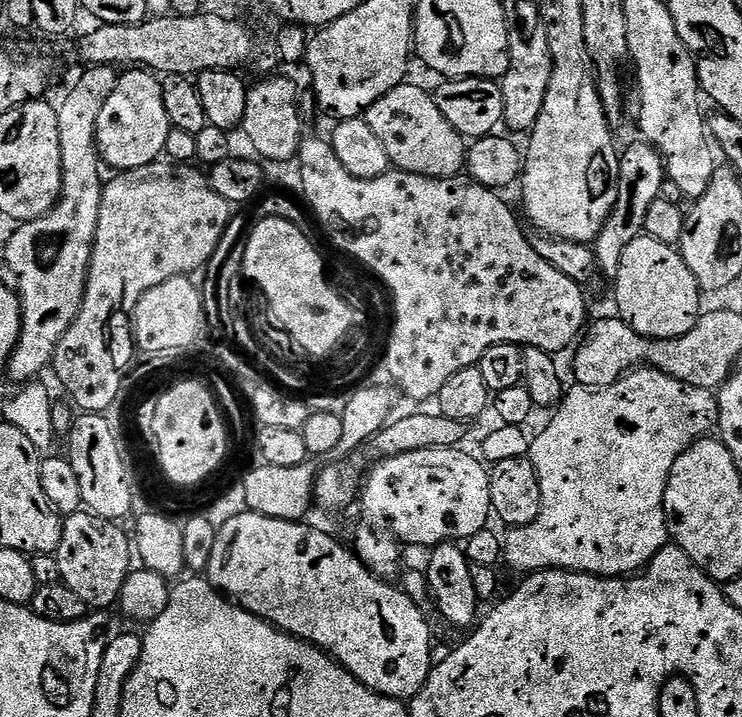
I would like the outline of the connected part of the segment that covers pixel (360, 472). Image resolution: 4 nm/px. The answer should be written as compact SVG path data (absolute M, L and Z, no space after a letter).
M435 411L432 412L412 412L409 416L402 417L401 420L393 419L386 423L370 442L346 457L344 461L323 465L316 476L315 507L325 508L328 512L336 512L339 508L355 505L370 465L383 460L385 456L410 454L414 450L455 448L463 445L465 425L459 420L451 420Z

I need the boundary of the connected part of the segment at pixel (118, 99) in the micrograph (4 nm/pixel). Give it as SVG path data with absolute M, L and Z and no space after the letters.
M128 70L119 77L116 88L106 98L98 114L96 148L100 159L117 173L129 172L147 164L157 163L165 155L166 140L172 123L164 101L164 85L151 71Z

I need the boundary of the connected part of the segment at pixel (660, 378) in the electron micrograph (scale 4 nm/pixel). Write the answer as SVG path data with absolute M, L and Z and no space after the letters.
M641 366L605 388L592 388L590 385L573 383L558 407L551 413L552 421L531 441L530 459L542 486L542 510L534 522L521 528L508 528L504 540L503 559L519 574L545 572L547 568L565 568L568 572L585 572L591 576L631 576L648 567L660 551L669 543L668 519L664 513L664 495L668 489L668 479L674 470L674 462L690 445L705 439L708 432L720 423L720 402L717 393L711 388L688 385L668 373L649 366Z

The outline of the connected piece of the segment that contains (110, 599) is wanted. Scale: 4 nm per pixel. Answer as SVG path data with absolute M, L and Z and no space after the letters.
M87 510L78 511L73 516L65 516L63 521L62 542L54 553L62 583L70 590L74 590L74 594L78 594L78 598L82 598L82 602L86 602L89 609L108 610L111 604L115 605L119 601L122 586L126 582L129 572L134 568L134 564L132 564L132 560L134 562L134 544L129 533L127 536L120 529L121 525L117 521L103 520L100 516L94 516Z

